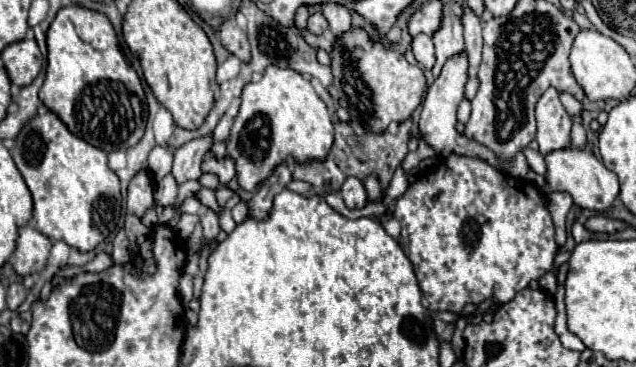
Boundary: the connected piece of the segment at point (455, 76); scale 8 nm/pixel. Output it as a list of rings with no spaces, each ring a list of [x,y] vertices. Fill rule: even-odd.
[[[457,55],[457,57],[451,57],[441,75],[435,79],[435,83],[427,89],[427,97],[423,101],[423,111],[421,111],[421,119],[419,119],[419,135],[421,139],[437,151],[439,157],[447,157],[455,151],[459,151],[459,155],[473,155],[473,157],[481,157],[485,161],[489,161],[493,167],[497,169],[505,169],[509,175],[513,177],[525,177],[525,173],[529,171],[529,163],[525,159],[523,153],[519,153],[511,163],[501,163],[487,147],[463,137],[459,131],[457,131],[457,117],[455,117],[455,111],[461,103],[461,99],[465,97],[465,81],[467,81],[467,55]]]

